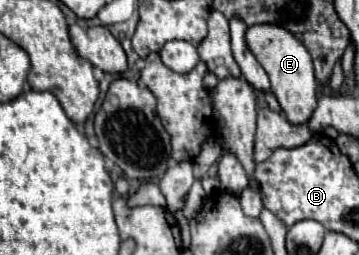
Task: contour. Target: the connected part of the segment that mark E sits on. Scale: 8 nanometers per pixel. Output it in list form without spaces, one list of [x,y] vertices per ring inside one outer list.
[[[274,24],[250,26],[246,32],[246,44],[248,44],[250,52],[256,56],[256,60],[260,62],[260,66],[266,70],[266,74],[270,78],[270,90],[278,98],[288,122],[294,126],[306,124],[318,104],[316,78],[314,78],[310,52],[304,48],[304,44],[300,40],[290,36],[290,32],[286,32],[284,28],[278,28]]]

